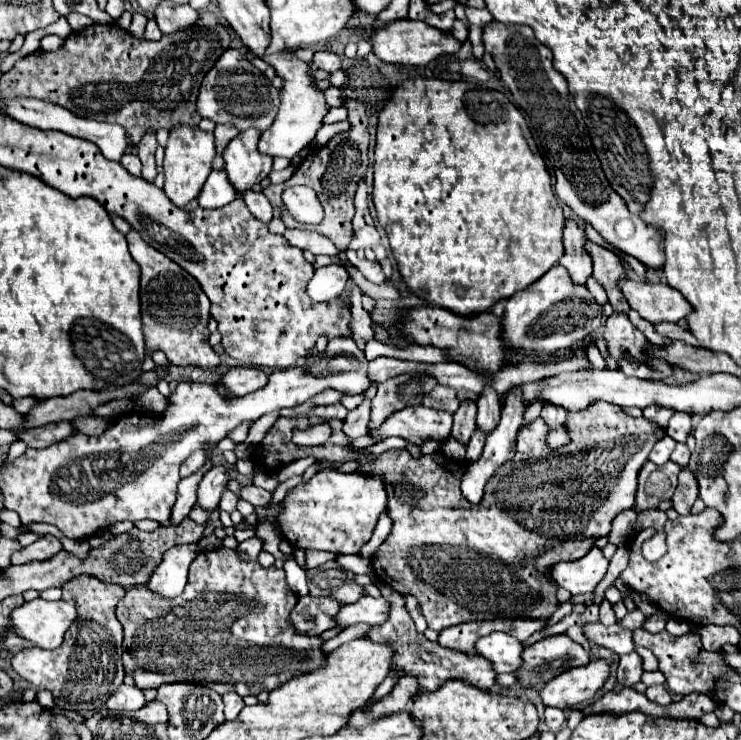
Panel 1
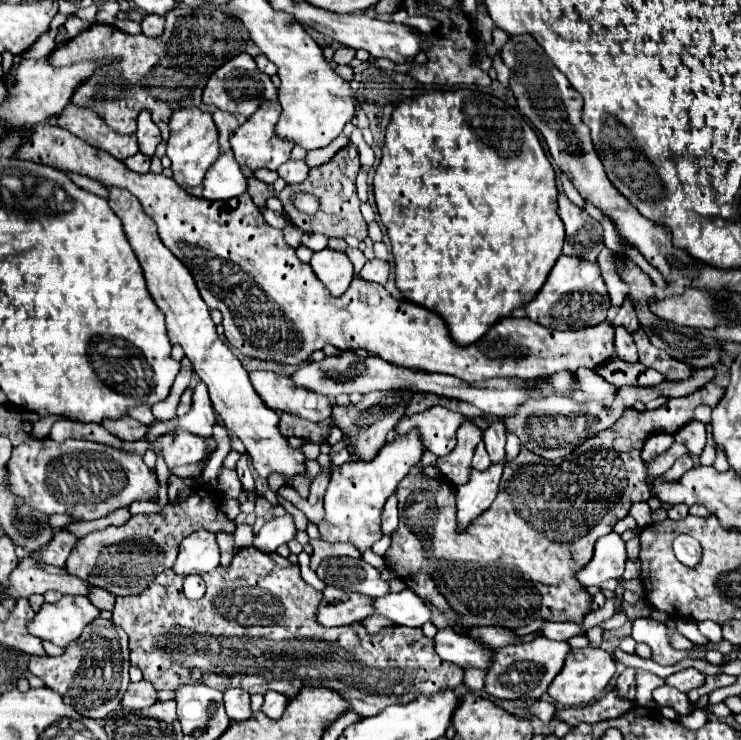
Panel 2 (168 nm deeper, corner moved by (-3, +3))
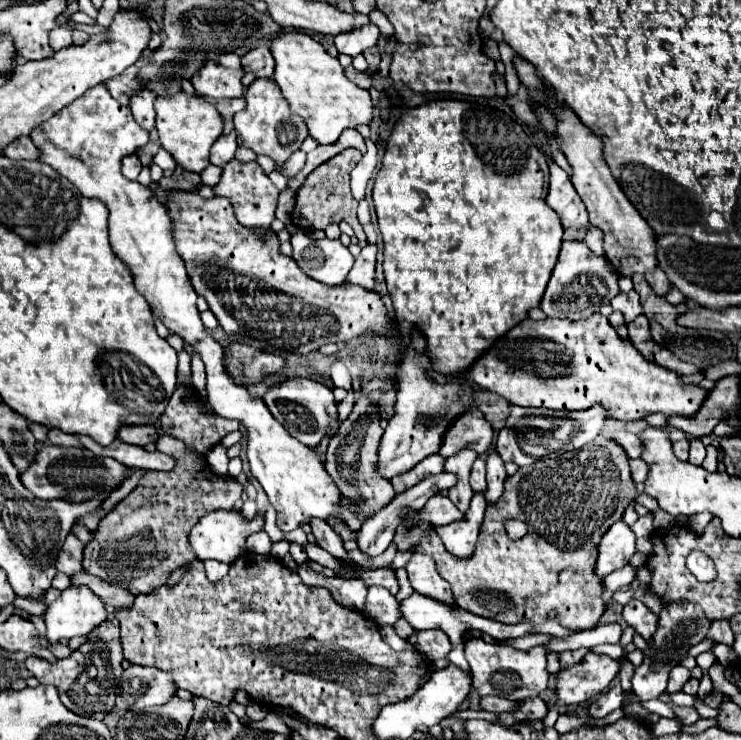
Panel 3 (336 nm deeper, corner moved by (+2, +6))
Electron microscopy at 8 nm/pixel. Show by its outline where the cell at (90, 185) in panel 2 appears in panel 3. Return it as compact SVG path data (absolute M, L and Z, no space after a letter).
M21 136L11 146L7 146L3 150L3 154L9 156L9 158L13 158L13 160L39 160L39 156L41 156L39 148L27 136Z

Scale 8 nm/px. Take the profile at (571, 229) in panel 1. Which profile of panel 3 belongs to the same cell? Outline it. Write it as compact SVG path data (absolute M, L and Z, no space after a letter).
M551 162L551 182L549 182L549 192L547 192L547 204L557 212L563 224L563 240L585 240L587 234L587 210L579 194L575 192L569 176L555 164Z

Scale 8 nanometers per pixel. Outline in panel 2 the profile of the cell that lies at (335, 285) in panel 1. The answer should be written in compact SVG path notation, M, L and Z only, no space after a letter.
M330 247L316 251L312 255L310 267L316 273L316 277L330 289L334 297L342 295L354 279L354 267L348 255L344 251L336 251Z

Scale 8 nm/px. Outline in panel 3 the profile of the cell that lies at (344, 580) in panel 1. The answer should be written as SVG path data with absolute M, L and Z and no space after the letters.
M381 568L381 570L361 570L359 578L365 580L367 586L383 586L391 594L397 594L399 584L395 578L395 572L391 568Z

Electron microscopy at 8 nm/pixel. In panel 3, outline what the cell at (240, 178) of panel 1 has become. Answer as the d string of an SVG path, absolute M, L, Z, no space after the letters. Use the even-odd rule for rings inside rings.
M257 78L245 92L245 110L239 112L233 118L235 132L237 132L237 144L253 150L255 154L265 154L277 164L283 164L293 152L299 150L301 142L307 138L307 130L303 128L303 120L299 116L291 114L287 108L287 102L283 100L279 86L273 78ZM279 136L283 136L283 144L279 142Z

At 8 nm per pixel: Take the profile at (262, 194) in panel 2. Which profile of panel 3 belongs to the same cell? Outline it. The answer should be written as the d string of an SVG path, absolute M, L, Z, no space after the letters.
M231 160L231 164L227 164L223 168L223 174L221 174L221 180L219 184L213 188L215 190L215 196L225 196L231 200L233 204L233 198L235 198L235 204L233 208L241 208L245 210L249 216L249 220L257 220L257 226L259 228L269 228L273 218L275 218L275 208L277 208L277 196L279 196L279 190L271 184L271 180L267 178L267 174L261 170L261 166L257 162L237 162L237 160Z

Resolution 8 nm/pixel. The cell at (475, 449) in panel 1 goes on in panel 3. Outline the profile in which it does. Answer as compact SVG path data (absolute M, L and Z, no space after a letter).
M477 456L477 460L473 462L473 468L471 468L471 488L475 492L481 492L485 490L485 460L481 456Z

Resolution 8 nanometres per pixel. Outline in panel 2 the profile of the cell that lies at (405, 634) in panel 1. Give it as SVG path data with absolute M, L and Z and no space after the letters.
M244 547L238 549L238 553L232 559L232 565L228 569L216 567L214 571L202 573L202 579L206 583L206 595L200 601L190 601L182 595L182 581L180 575L176 575L172 569L162 571L140 595L128 595L128 597L116 597L116 607L112 613L112 621L116 625L120 625L128 637L130 637L130 661L132 665L140 667L144 673L144 679L150 681L156 689L172 689L176 691L176 687L180 685L206 685L218 691L226 691L228 687L240 687L246 693L254 695L260 693L264 695L266 691L278 691L282 695L286 695L288 699L292 699L294 695L300 693L300 689L304 687L328 687L330 691L336 691L338 695L344 695L344 699L348 699L348 711L358 713L362 719L364 717L372 717L376 713L380 713L384 707L392 705L392 703L410 703L414 701L418 695L422 693L436 693L440 689L456 689L462 685L462 677L464 671L460 667L456 667L454 663L444 663L434 647L432 647L432 639L428 639L422 629L412 629L412 627L384 627L378 633L368 633L366 627L362 623L352 623L346 627L322 627L320 623L316 623L316 607L320 605L322 593L316 591L314 587L306 585L300 577L300 569L298 565L292 565L288 559L280 557L278 553L264 553L258 551L256 547Z

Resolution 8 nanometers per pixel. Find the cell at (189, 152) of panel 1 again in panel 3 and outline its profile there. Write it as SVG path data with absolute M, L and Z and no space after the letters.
M179 92L179 96L157 98L155 112L161 146L175 158L175 162L183 170L201 174L209 166L209 150L213 142L223 132L223 120L219 112L215 112L215 106L205 102L205 98L201 96L187 96L185 92Z

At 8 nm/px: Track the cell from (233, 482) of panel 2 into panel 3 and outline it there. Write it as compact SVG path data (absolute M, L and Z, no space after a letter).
M219 444L215 446L209 454L207 454L207 464L209 468L215 472L215 474L225 474L227 476L227 464L229 464L229 458L227 458L227 450Z

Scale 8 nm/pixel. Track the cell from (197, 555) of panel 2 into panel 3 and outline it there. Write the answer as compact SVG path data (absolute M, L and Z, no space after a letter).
M219 510L219 512L211 512L207 516L203 516L191 530L189 534L189 548L195 552L197 560L205 562L209 558L219 560L219 562L227 562L231 564L231 560L235 560L235 556L239 556L241 552L245 552L245 540L251 532L259 532L263 528L263 516L255 516L251 522L245 522L241 518L241 514L237 510Z

